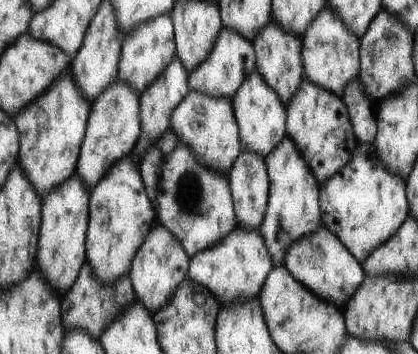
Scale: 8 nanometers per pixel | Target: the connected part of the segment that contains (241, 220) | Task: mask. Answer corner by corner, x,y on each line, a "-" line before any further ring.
242,150
229,170
229,186
239,228
260,230
269,200
269,171
265,158

